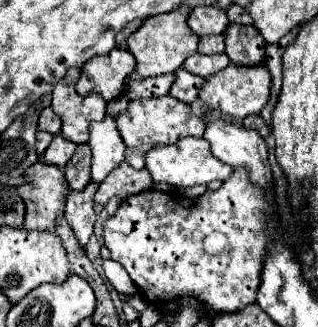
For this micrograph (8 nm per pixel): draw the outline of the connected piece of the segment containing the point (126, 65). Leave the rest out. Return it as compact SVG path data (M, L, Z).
M114 48L106 56L96 56L82 66L82 76L76 84L76 92L80 96L96 92L106 102L110 102L124 92L124 80L132 74L134 66L134 56L122 48Z

